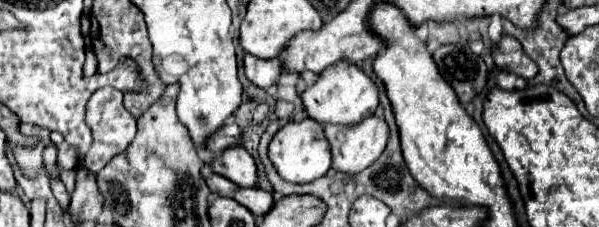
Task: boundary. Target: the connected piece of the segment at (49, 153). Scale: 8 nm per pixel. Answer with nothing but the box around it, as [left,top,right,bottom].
[43,144,59,176]

